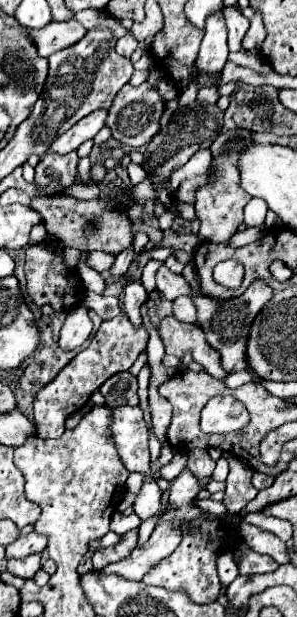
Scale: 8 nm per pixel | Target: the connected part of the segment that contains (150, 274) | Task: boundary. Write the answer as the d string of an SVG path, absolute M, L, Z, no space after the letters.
M149 261L149 263L145 265L145 271L143 271L143 285L145 285L147 293L155 291L155 273L157 273L157 269L159 269L161 265L163 265L161 261Z

